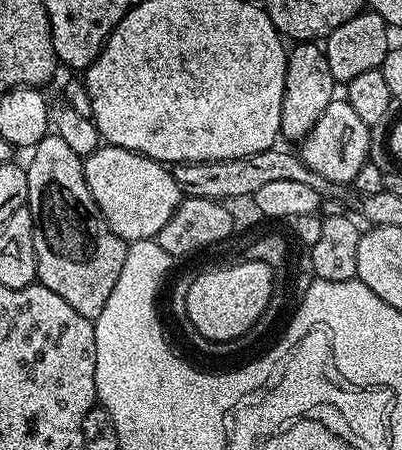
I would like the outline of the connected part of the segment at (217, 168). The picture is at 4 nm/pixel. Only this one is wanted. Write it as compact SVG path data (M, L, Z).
M272 149L246 155L240 159L212 159L209 163L181 163L174 168L173 174L180 192L192 199L214 199L231 201L242 195L254 196L261 185L273 181L305 181L314 184L317 176L303 164L298 154Z

